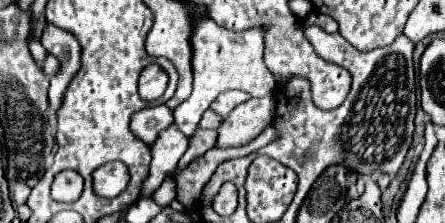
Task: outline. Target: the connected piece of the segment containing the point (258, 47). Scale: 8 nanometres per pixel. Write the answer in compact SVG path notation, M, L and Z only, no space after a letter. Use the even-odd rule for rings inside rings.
M197 17L195 21L195 35L191 37L193 43L193 93L187 101L183 101L175 109L175 125L183 129L187 137L195 133L199 127L199 121L203 113L209 109L209 105L229 89L243 89L249 91L254 98L265 97L273 93L277 83L273 74L263 63L263 49L265 49L265 31L259 29L259 35L237 35L231 29L219 27L215 21L203 17Z

